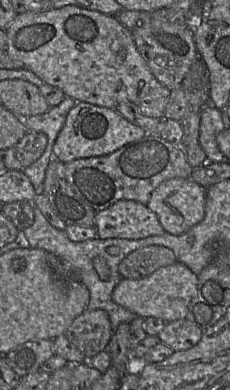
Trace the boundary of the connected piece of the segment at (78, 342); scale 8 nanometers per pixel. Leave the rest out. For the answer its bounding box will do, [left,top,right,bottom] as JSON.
[64,309,113,359]

